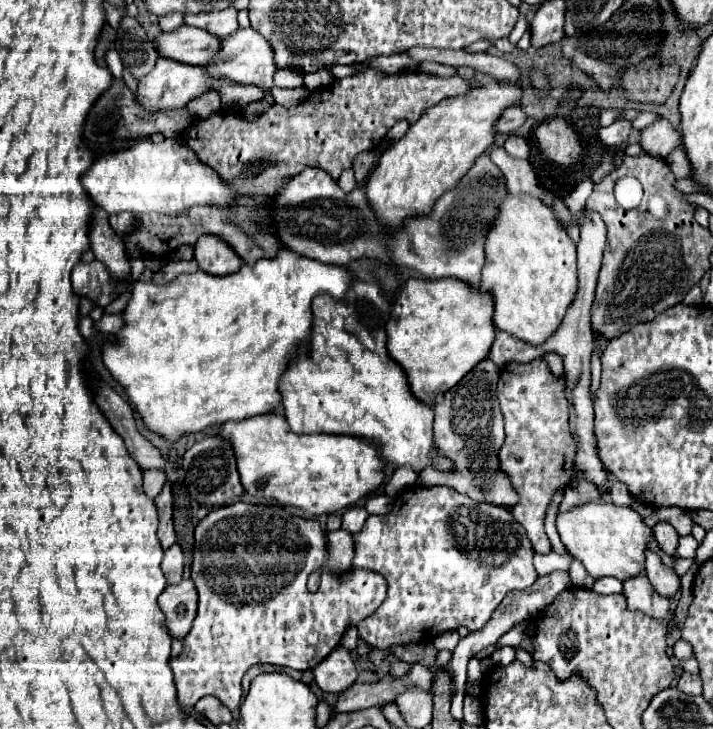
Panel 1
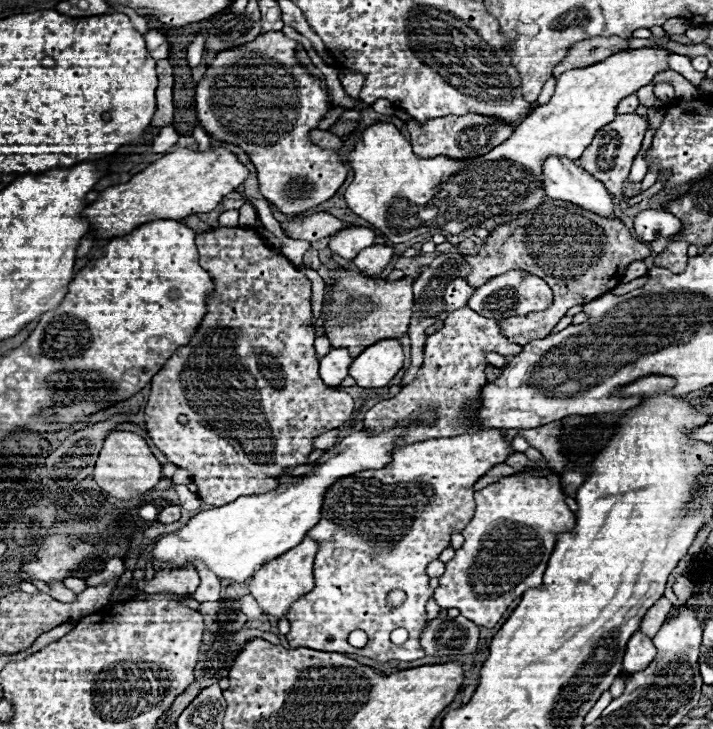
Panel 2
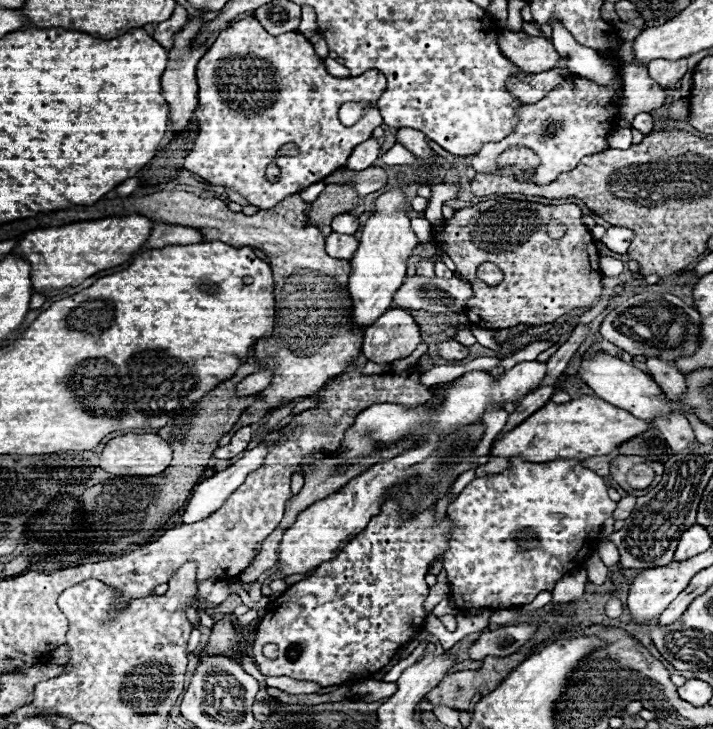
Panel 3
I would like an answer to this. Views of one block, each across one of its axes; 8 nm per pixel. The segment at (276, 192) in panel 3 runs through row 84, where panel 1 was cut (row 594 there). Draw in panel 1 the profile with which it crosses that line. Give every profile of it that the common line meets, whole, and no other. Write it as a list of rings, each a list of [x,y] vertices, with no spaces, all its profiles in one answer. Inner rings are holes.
[[[236,502],[236,504],[224,506],[224,508],[212,510],[206,518],[202,518],[198,522],[198,526],[196,526],[196,544],[194,544],[194,562],[192,562],[192,580],[194,580],[198,596],[200,596],[198,614],[194,618],[192,630],[184,638],[184,650],[182,650],[182,654],[178,658],[170,658],[170,666],[172,666],[172,672],[174,672],[174,684],[176,684],[176,690],[178,690],[178,702],[180,702],[182,708],[192,708],[202,696],[212,694],[224,706],[228,706],[230,710],[236,710],[240,706],[240,702],[242,702],[242,686],[240,686],[240,682],[242,682],[242,676],[246,674],[246,670],[250,666],[254,666],[254,664],[276,664],[276,666],[294,668],[298,672],[312,670],[340,644],[344,632],[350,626],[358,626],[358,622],[362,622],[362,618],[370,616],[384,602],[384,598],[386,598],[386,580],[380,574],[376,574],[372,570],[360,570],[360,568],[350,568],[350,572],[342,572],[340,576],[332,574],[326,568],[326,560],[328,560],[326,546],[328,546],[328,540],[326,540],[324,530],[320,528],[318,520],[304,520],[304,518],[292,516],[288,510],[284,510],[280,506],[260,506],[260,504]],[[284,544],[300,544],[300,546],[294,548],[294,550],[290,550]],[[316,568],[322,570],[322,580],[320,580],[320,590],[316,594],[312,594],[306,588],[306,580],[308,580],[308,574],[312,570],[316,570]]]

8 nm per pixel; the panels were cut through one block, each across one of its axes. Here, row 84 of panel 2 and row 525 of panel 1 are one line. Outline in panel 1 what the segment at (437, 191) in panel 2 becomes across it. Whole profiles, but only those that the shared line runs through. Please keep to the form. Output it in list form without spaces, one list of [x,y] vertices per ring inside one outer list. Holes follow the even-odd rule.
[[[610,498],[588,500],[586,504],[560,512],[556,528],[566,550],[584,564],[592,578],[614,576],[618,580],[628,580],[644,570],[646,542],[652,536],[652,528],[646,526],[632,508],[616,506]]]

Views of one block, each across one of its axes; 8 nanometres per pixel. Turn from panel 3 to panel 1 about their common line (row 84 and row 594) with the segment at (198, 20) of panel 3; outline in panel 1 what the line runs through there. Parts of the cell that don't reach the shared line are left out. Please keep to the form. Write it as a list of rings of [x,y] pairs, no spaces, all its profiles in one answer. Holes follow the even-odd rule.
[[[182,580],[180,584],[166,586],[166,590],[160,594],[158,604],[166,616],[166,626],[172,638],[182,640],[194,622],[196,606],[198,606],[198,594],[192,580]]]

